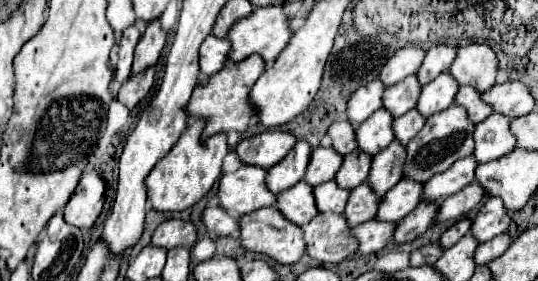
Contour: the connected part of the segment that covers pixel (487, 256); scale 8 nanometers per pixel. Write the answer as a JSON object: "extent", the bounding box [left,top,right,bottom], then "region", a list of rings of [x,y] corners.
{"extent":[474,233,512,265],"region":[[[502,233],[502,235],[496,235],[494,239],[478,245],[476,249],[476,255],[474,255],[474,261],[478,265],[484,265],[484,263],[490,263],[494,261],[496,257],[500,257],[512,243],[512,237],[508,233]]]}

